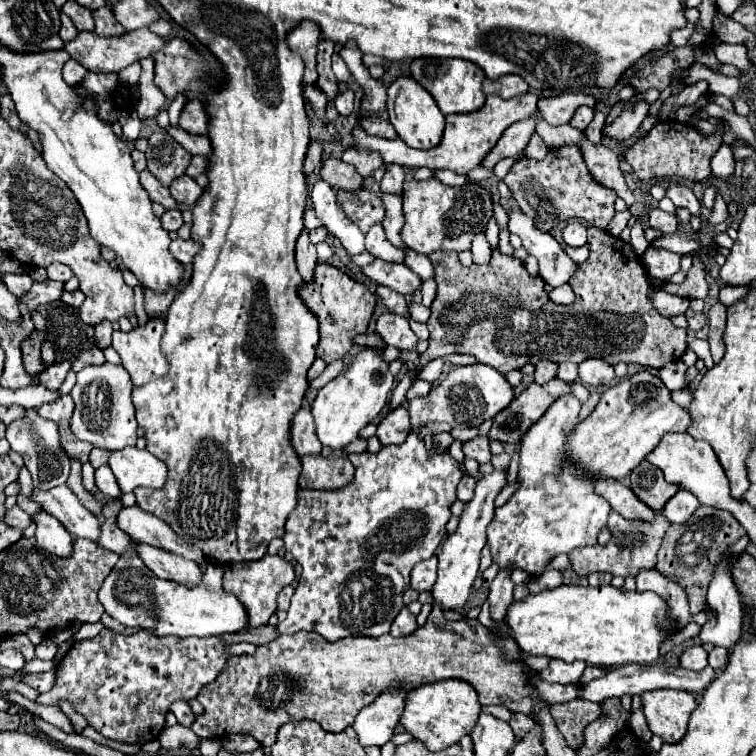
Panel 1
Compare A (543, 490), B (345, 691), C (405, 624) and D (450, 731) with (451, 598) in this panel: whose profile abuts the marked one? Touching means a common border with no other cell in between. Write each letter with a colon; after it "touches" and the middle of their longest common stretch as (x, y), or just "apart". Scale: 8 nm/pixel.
A: touches (488, 525)
B: touches (439, 606)
C: apart
D: apart

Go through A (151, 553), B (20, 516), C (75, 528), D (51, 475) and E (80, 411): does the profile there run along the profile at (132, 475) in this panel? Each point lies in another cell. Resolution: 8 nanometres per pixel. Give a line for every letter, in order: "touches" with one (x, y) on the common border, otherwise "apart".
A: apart
B: apart
C: apart
D: apart
E: touches (122, 448)

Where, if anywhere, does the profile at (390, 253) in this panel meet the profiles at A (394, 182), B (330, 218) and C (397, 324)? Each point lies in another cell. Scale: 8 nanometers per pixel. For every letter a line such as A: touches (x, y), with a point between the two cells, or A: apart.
A: apart
B: touches (363, 242)
C: apart

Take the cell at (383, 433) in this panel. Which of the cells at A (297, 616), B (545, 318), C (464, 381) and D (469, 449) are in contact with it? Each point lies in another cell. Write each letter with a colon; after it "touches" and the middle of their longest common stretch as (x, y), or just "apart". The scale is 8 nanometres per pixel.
A: touches (397, 444)
B: touches (396, 407)
C: touches (408, 417)
D: apart

